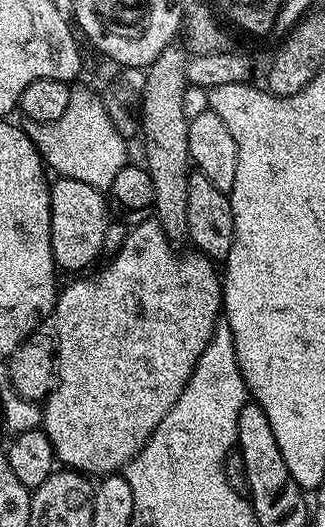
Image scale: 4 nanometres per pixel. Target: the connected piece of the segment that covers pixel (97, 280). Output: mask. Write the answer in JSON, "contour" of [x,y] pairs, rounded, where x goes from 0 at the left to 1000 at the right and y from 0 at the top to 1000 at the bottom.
{"contour":[[[458,412],[397,436],[388,457],[375,457],[375,465],[351,478],[348,491],[357,493],[348,499],[326,501],[298,522],[283,522],[274,529],[225,528],[234,531],[200,552],[194,546],[182,554],[166,592],[166,607],[172,605],[172,632],[166,630],[169,734],[129,765],[129,814],[154,829],[154,844],[166,852],[175,873],[212,894],[243,894],[246,899],[274,905],[317,905],[391,886],[394,877],[443,850],[449,837],[474,822],[474,814],[486,814],[498,791],[511,791],[511,784],[523,784],[523,776],[535,776],[535,761],[548,761],[560,738],[572,738],[615,683],[615,672],[652,645],[652,634],[683,598],[680,516],[671,512],[668,501],[637,484],[622,484],[600,472],[578,472],[578,478],[554,491],[551,480],[529,469],[538,469],[532,455],[517,452],[517,444],[495,435],[477,414]]]}

